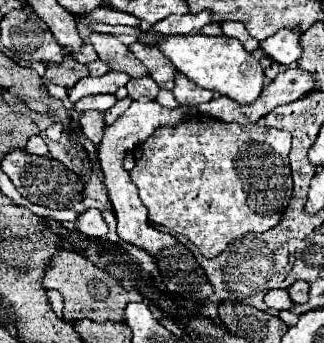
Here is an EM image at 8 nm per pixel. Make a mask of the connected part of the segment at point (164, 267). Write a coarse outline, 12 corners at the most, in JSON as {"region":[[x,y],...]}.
{"region":[[131,103],[105,125],[97,165],[125,243],[147,251],[167,293],[213,295],[195,255],[155,229],[123,169],[125,151],[191,107]]}

